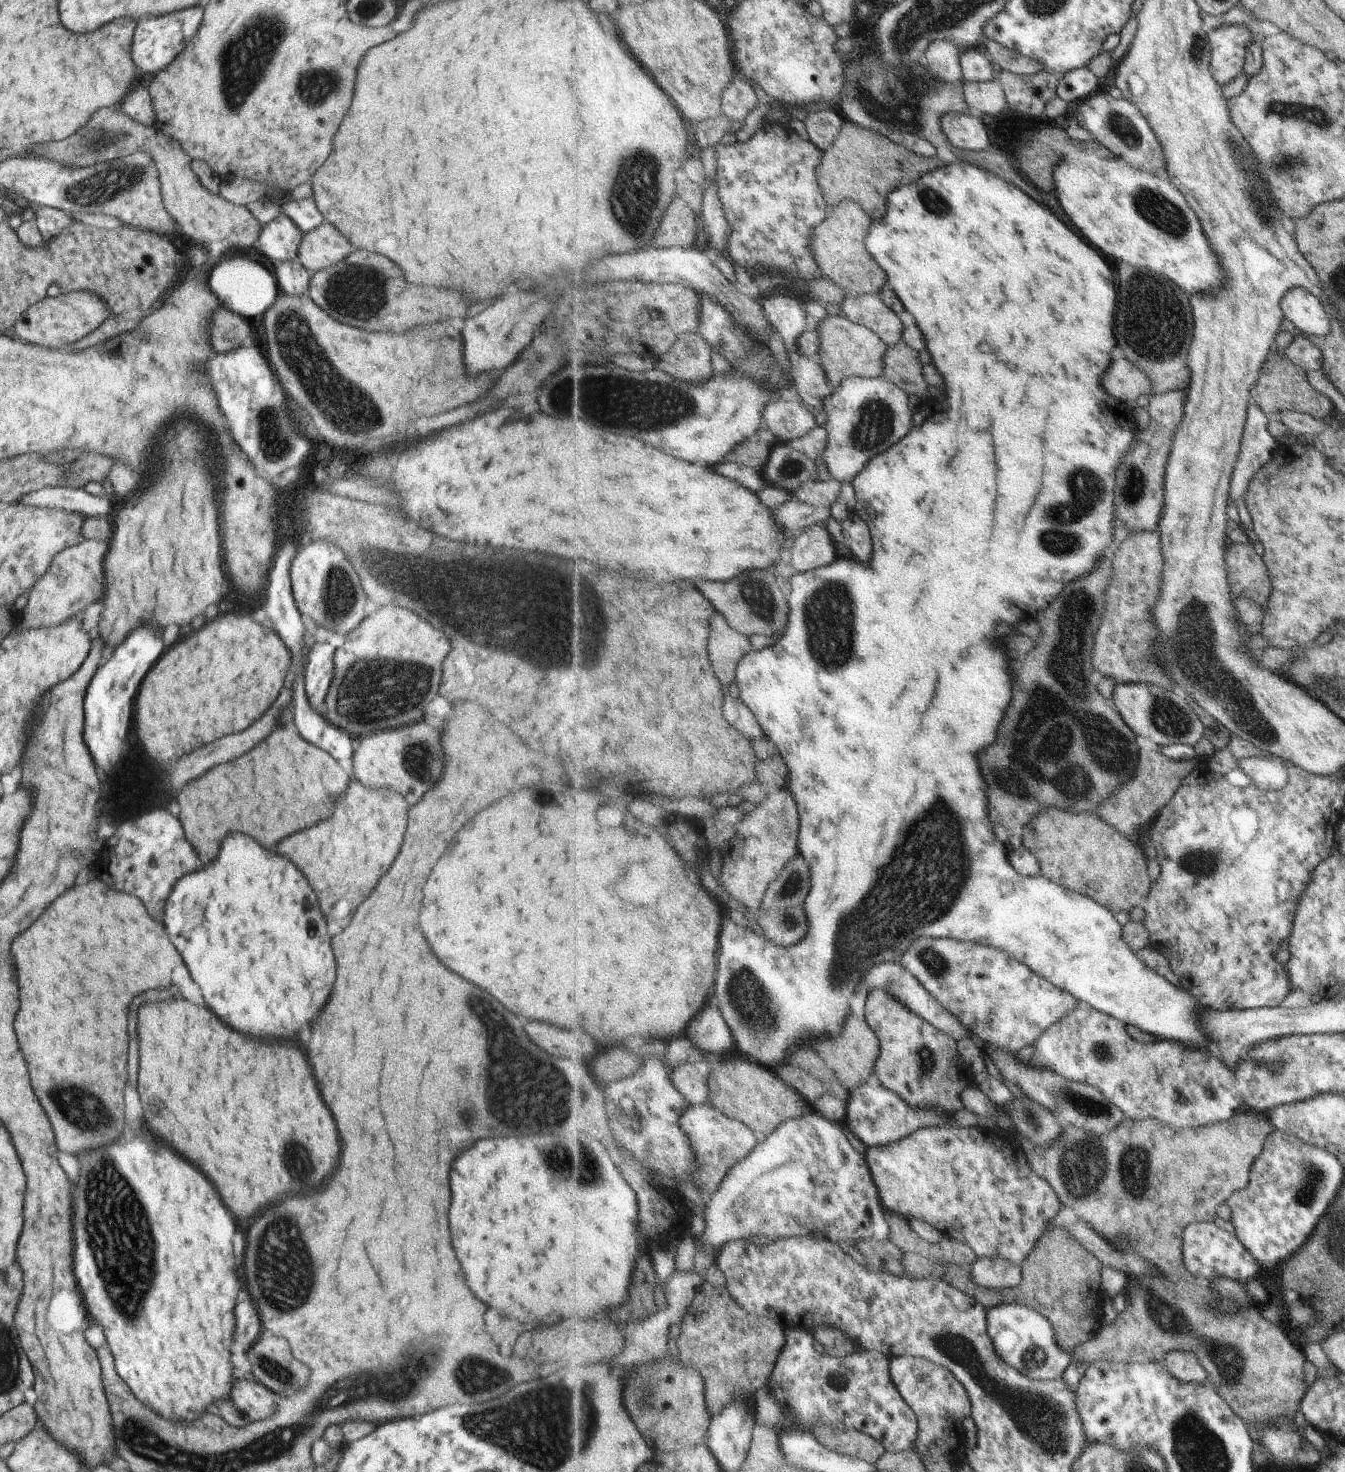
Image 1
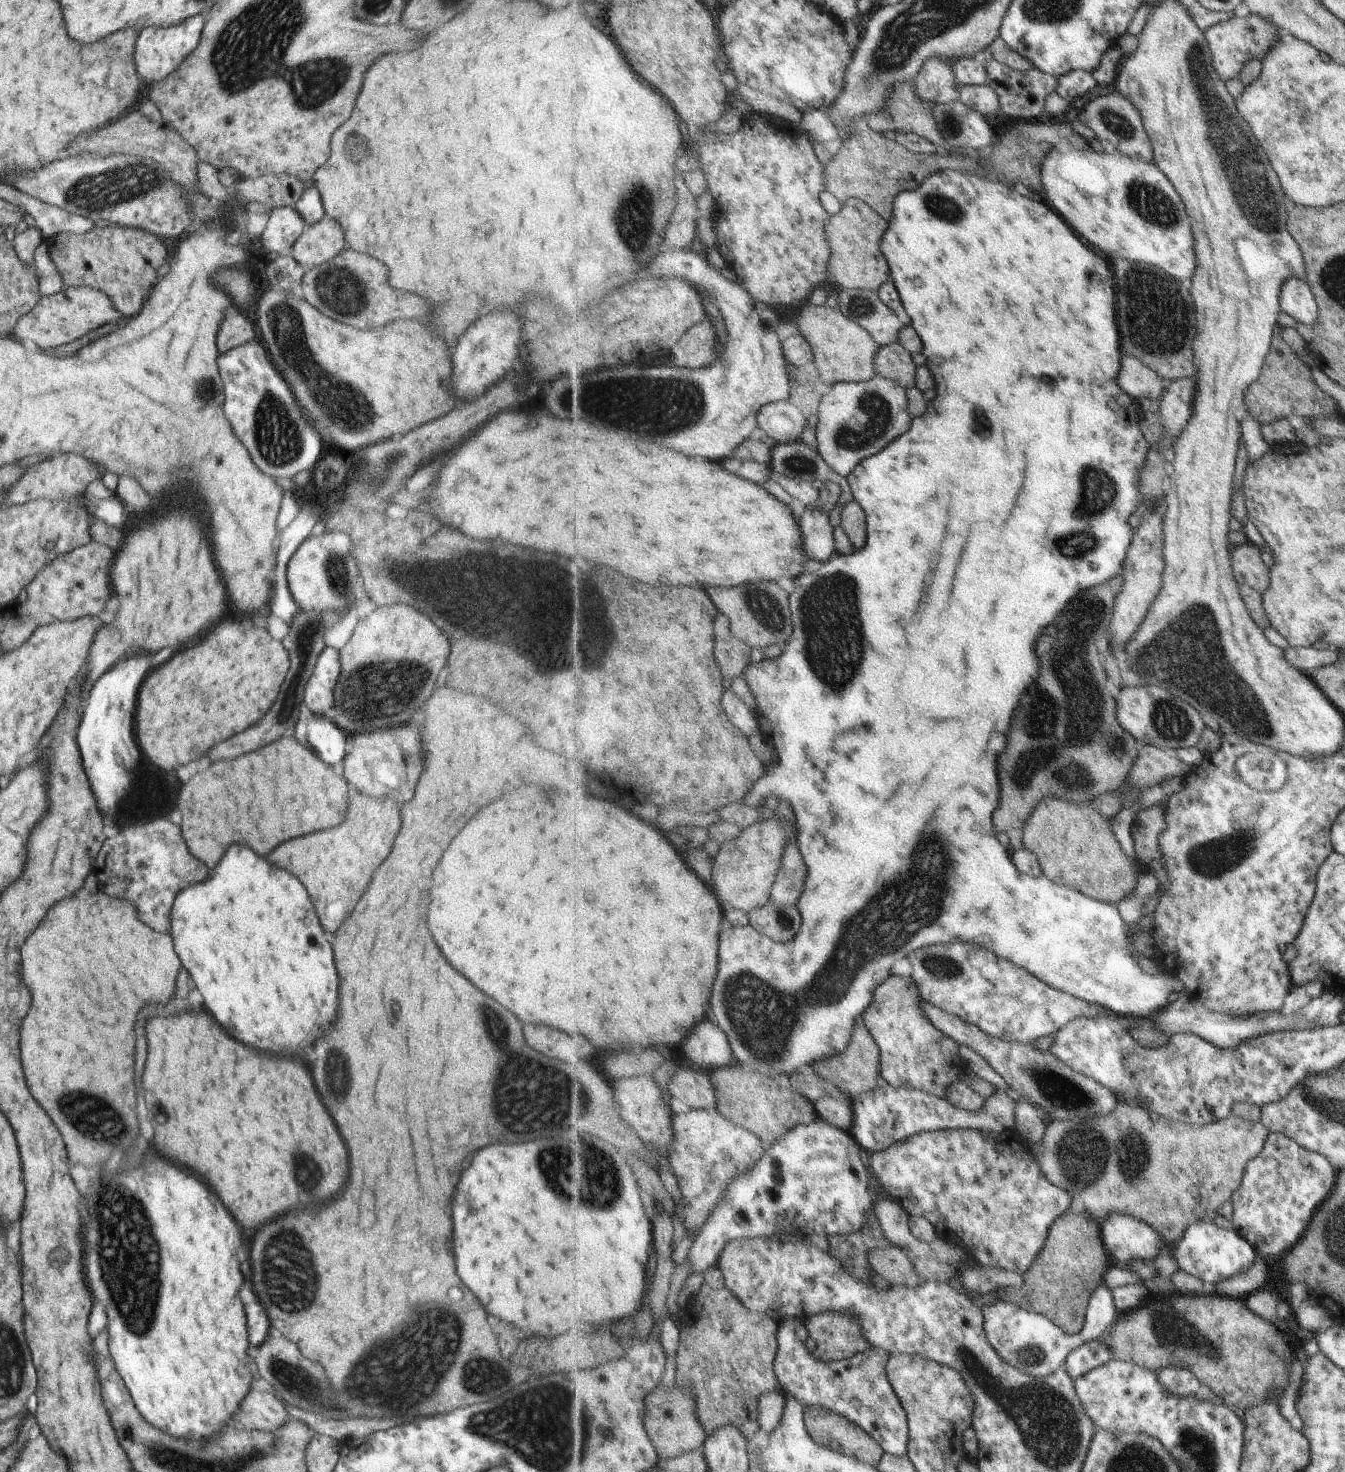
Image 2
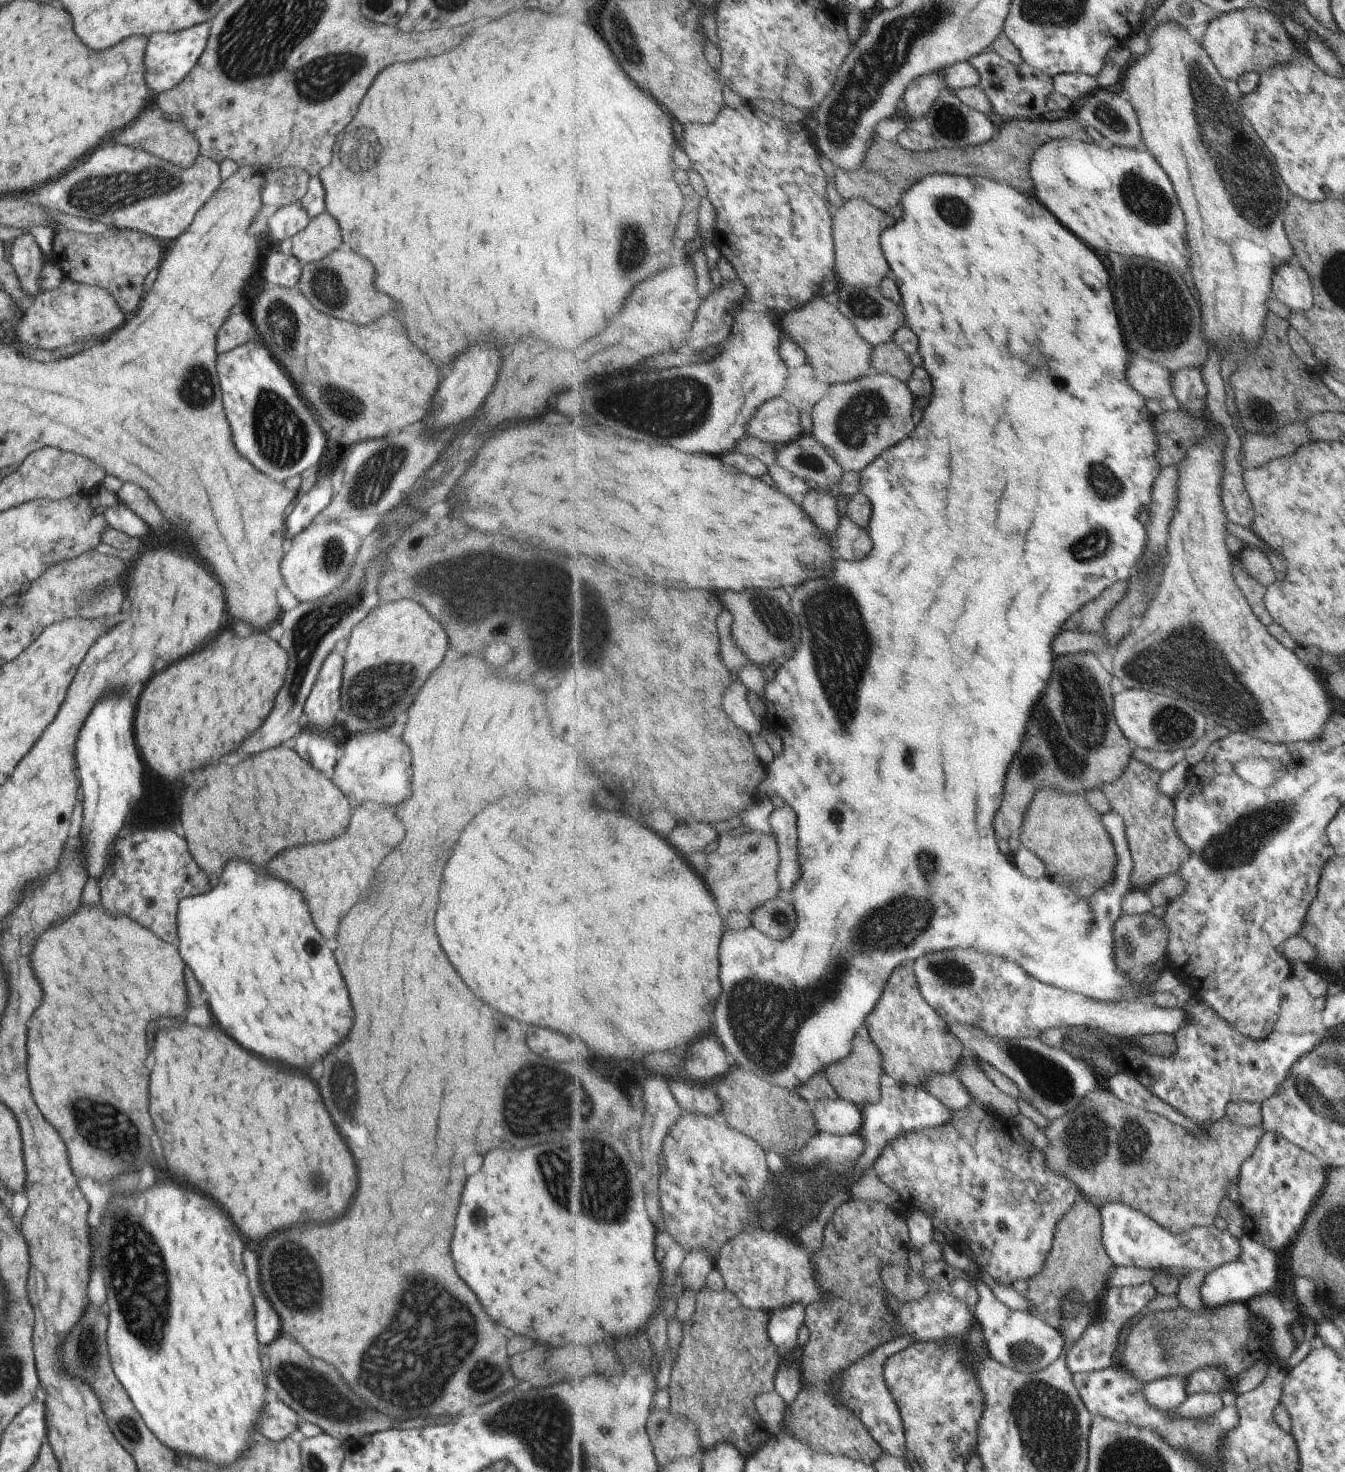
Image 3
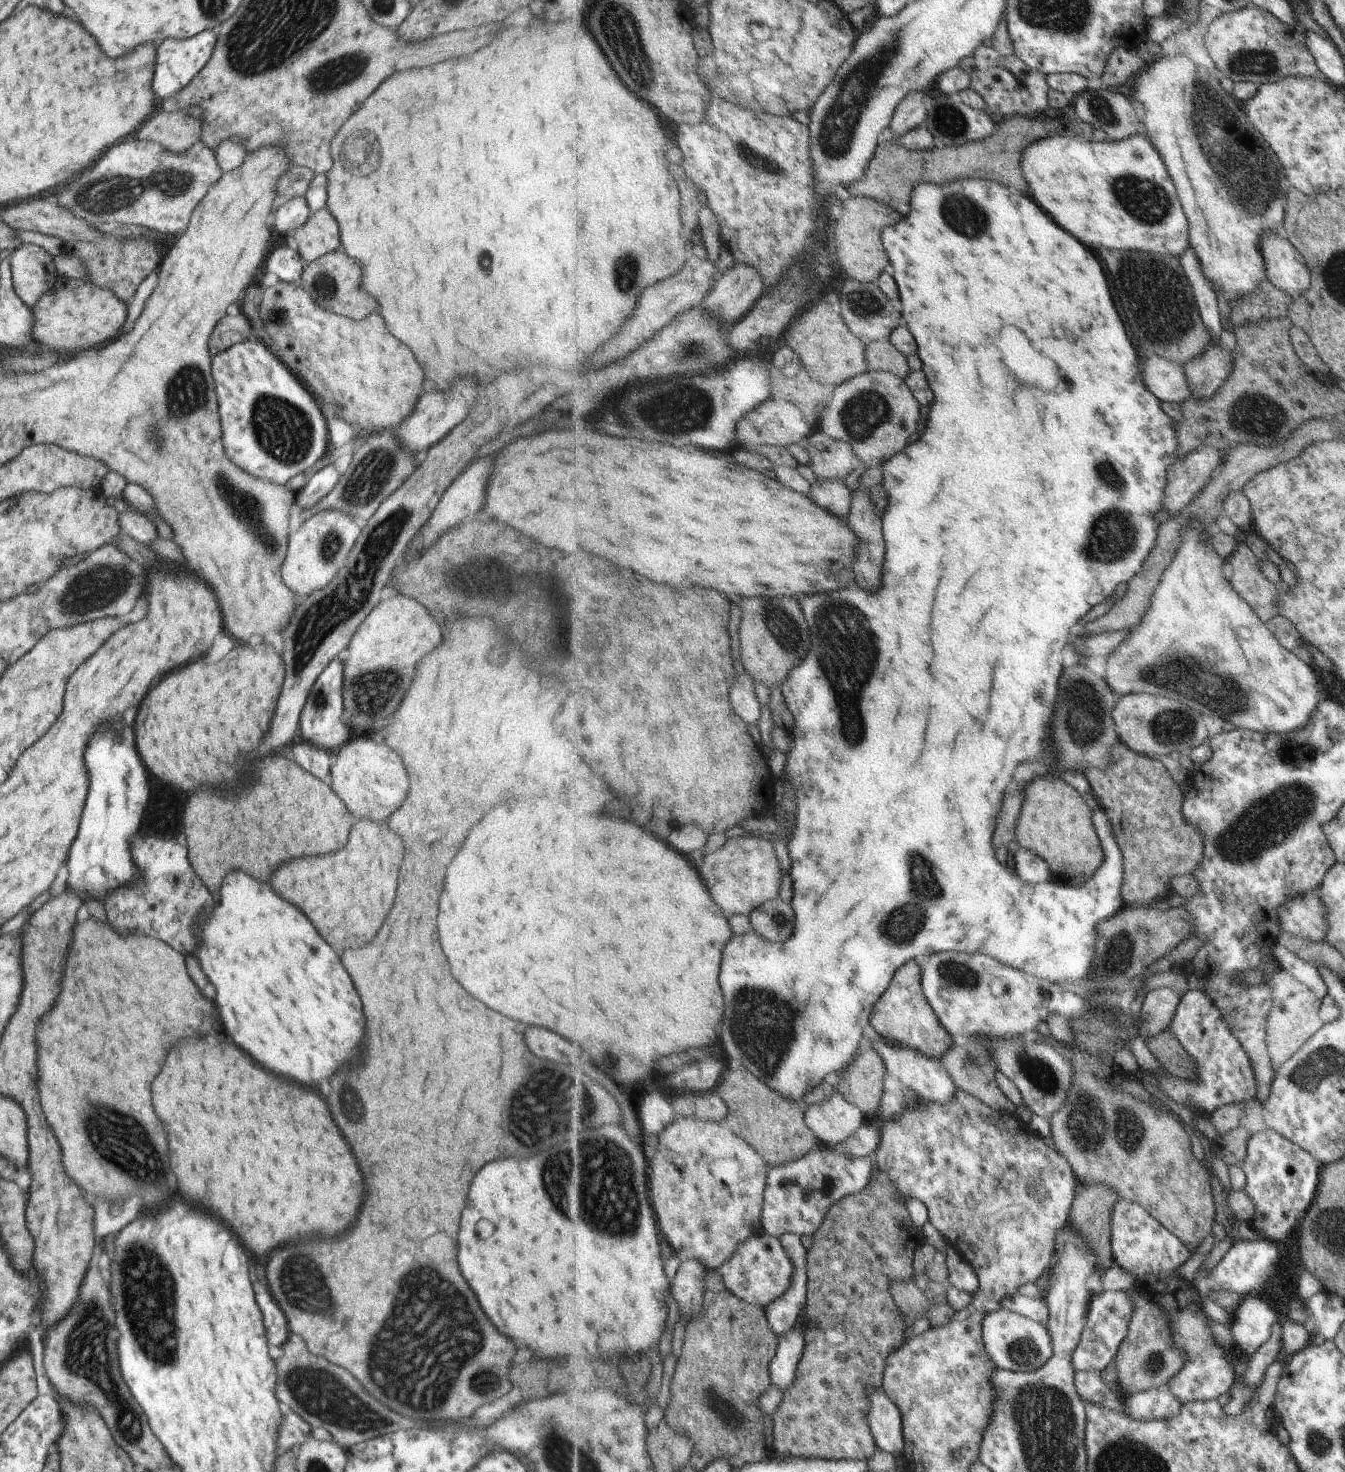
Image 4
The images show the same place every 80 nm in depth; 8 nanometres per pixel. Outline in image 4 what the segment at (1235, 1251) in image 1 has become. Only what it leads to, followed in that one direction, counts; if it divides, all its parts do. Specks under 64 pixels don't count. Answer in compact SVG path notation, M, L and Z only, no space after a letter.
M1123 1198L1117 1202L1112 1216L1111 1244L1114 1261L1121 1268L1128 1270L1137 1277L1140 1288L1147 1292L1146 1296L1153 1301L1153 1304L1156 1302L1155 1306L1161 1308L1170 1319L1174 1342L1179 1349L1184 1351L1186 1357L1186 1363L1182 1370L1170 1381L1171 1390L1180 1400L1182 1406L1191 1401L1208 1401L1227 1394L1231 1390L1231 1386L1235 1384L1235 1366L1233 1366L1231 1358L1227 1356L1227 1352L1223 1352L1223 1348L1213 1338L1211 1320L1215 1320L1205 1310L1202 1294L1195 1286L1194 1280L1188 1281L1177 1275L1177 1270L1189 1260L1193 1251L1185 1246L1162 1221L1159 1221L1151 1212L1147 1212L1142 1204Z

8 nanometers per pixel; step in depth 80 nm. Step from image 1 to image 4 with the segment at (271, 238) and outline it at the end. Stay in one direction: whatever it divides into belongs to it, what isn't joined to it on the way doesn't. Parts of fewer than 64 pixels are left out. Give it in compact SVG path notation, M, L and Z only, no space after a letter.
M299 195L286 200L277 207L271 216L271 228L289 238L303 226L310 215L310 208L307 206L304 195Z

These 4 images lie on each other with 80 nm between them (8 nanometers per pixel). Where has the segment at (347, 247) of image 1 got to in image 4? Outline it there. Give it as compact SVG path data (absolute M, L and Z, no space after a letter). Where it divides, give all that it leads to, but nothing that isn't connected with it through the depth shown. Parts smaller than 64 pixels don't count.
M321 207L298 228L294 234L295 246L301 260L307 264L329 251L340 250L340 232L336 218Z

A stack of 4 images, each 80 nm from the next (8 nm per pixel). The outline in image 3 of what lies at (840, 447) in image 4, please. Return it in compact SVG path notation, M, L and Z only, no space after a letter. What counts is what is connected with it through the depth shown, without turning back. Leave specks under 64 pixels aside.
M813 433L803 434L781 448L777 452L776 462L795 476L800 476L805 481L814 480L827 489L833 484L839 484L847 471Z

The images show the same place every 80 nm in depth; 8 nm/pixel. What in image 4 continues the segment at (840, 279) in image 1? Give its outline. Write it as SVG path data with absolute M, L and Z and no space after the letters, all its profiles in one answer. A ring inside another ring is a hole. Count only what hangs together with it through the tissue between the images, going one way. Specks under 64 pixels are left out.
M856 196L846 198L838 217L834 226L834 234L841 267L851 279L864 283L877 282L885 270L889 270L887 266L890 264L890 255L882 241L882 232L887 226L901 222L905 216L891 208L891 205L879 202L879 200ZM838 246L841 246L841 252L845 254L838 254Z

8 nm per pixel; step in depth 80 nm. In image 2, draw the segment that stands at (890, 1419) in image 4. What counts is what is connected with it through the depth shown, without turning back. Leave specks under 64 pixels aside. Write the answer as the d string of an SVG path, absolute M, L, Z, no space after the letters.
M786 1318L778 1322L778 1355L774 1369L785 1394L799 1399L805 1407L825 1407L858 1424L878 1440L885 1453L907 1455L910 1444L909 1417L888 1378L886 1366L890 1352L886 1348L872 1346L853 1358L827 1363L815 1358L805 1346L809 1336L806 1321L801 1318Z

